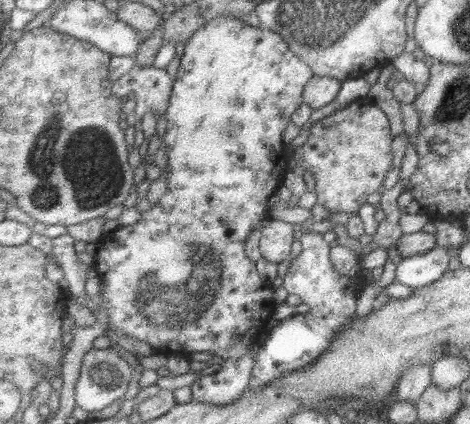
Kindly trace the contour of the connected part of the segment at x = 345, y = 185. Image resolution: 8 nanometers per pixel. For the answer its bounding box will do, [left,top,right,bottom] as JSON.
[294,98,394,212]

